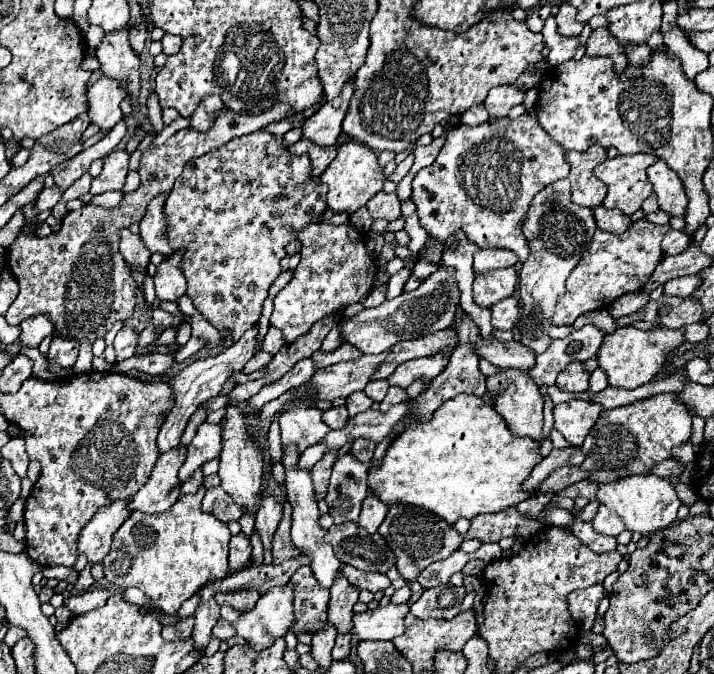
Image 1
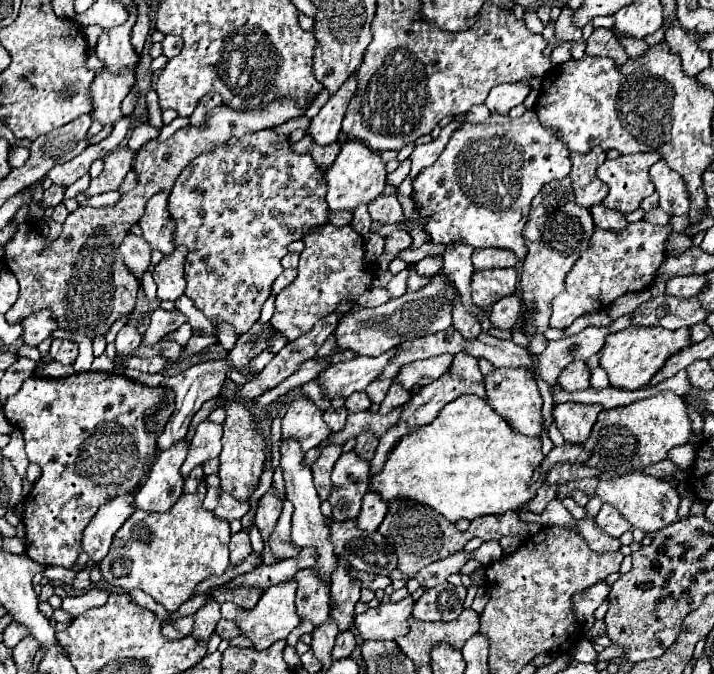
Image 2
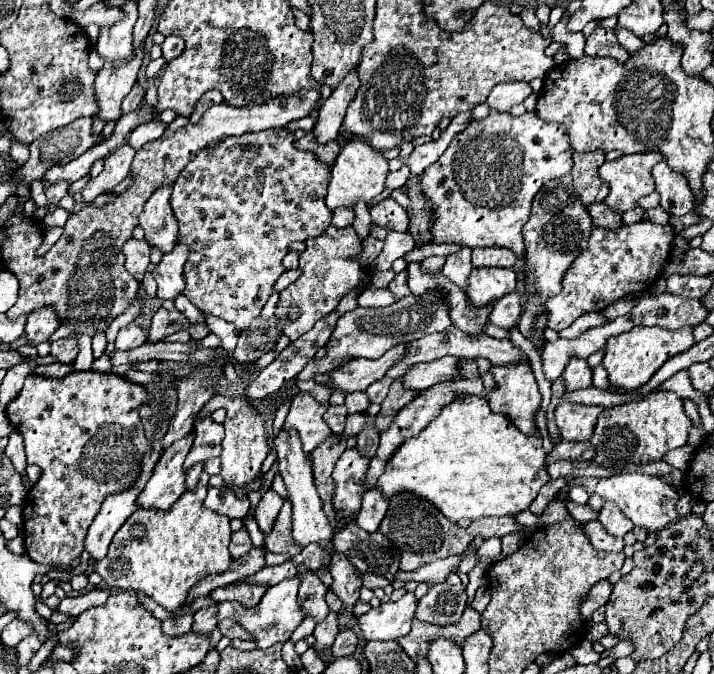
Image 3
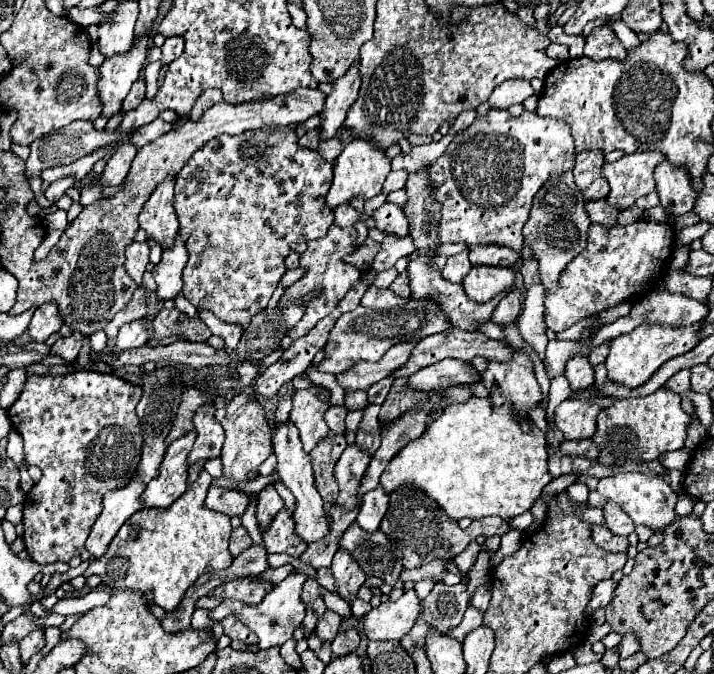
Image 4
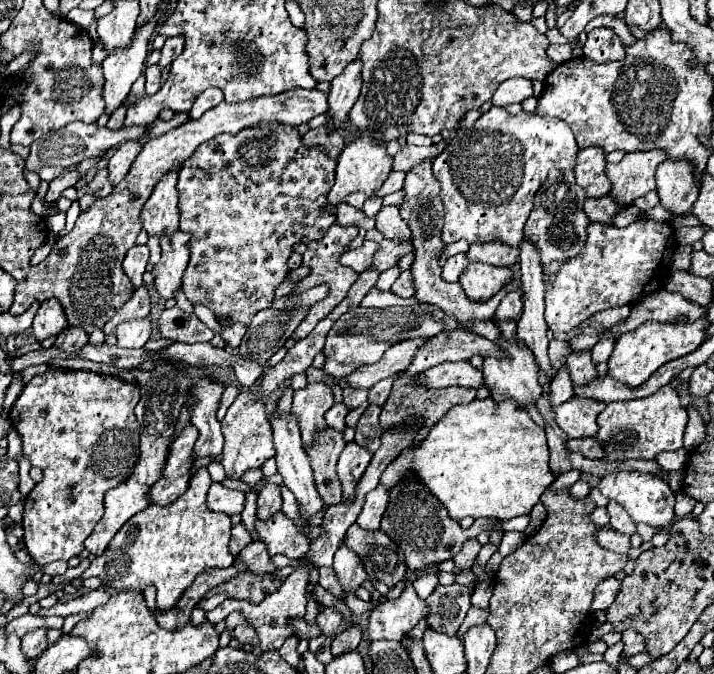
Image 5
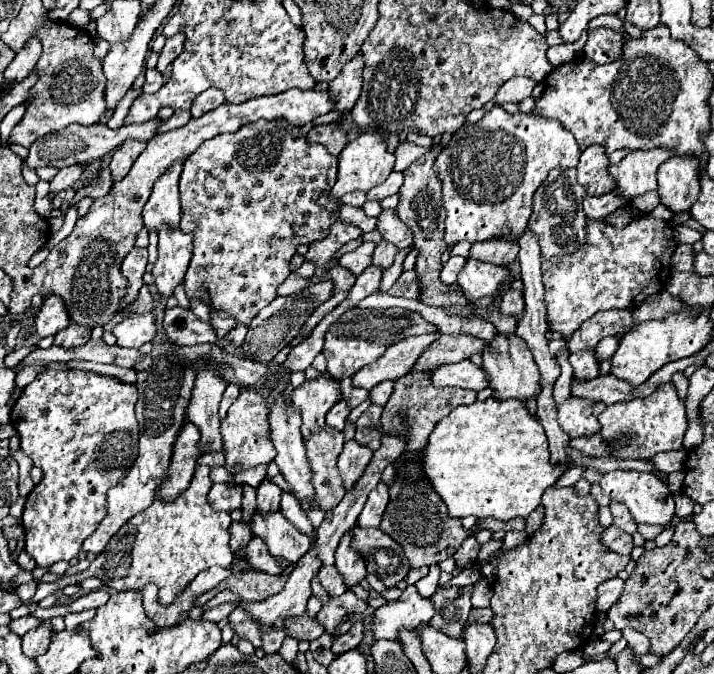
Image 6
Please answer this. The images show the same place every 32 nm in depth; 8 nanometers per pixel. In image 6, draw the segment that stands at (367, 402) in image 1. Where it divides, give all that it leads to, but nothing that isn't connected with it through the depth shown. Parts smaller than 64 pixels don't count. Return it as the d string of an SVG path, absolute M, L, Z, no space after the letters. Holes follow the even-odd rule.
M342 378L340 380L340 390L342 390L342 398L348 404L348 408L356 408L358 404L362 404L368 398L368 390L352 386L350 378Z

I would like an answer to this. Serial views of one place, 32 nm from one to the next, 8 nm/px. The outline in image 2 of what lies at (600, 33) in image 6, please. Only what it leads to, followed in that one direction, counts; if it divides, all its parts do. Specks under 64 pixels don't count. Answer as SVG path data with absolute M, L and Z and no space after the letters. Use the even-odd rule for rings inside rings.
M596 28L592 36L586 40L586 54L588 56L608 56L616 62L618 68L622 68L628 60L626 50L618 42L616 34L608 28Z

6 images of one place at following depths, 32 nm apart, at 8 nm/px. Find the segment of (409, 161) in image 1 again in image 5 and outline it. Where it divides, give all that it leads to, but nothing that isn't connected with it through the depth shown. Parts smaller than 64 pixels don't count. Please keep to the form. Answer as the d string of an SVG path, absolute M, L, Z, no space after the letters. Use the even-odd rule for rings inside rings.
M392 172L388 176L388 180L386 180L386 184L378 190L378 196L388 196L388 194L392 194L396 190L402 190L404 178L406 178L406 172Z

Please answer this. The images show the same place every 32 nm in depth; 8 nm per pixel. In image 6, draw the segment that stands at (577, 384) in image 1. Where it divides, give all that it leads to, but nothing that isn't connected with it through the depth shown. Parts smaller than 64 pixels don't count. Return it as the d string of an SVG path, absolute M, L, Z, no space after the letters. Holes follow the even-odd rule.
M580 350L568 356L568 362L574 368L576 380L592 380L598 376L598 362L594 358L594 350Z

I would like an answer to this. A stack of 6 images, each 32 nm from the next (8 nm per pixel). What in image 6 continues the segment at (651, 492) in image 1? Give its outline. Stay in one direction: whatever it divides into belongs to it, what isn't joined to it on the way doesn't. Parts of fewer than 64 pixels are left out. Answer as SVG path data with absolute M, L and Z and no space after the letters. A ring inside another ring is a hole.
M636 470L608 472L600 480L600 488L606 496L624 504L636 522L646 522L646 524L654 524L654 526L670 526L672 524L674 498L672 498L666 482L662 482L656 474L644 474L644 472L636 472Z

